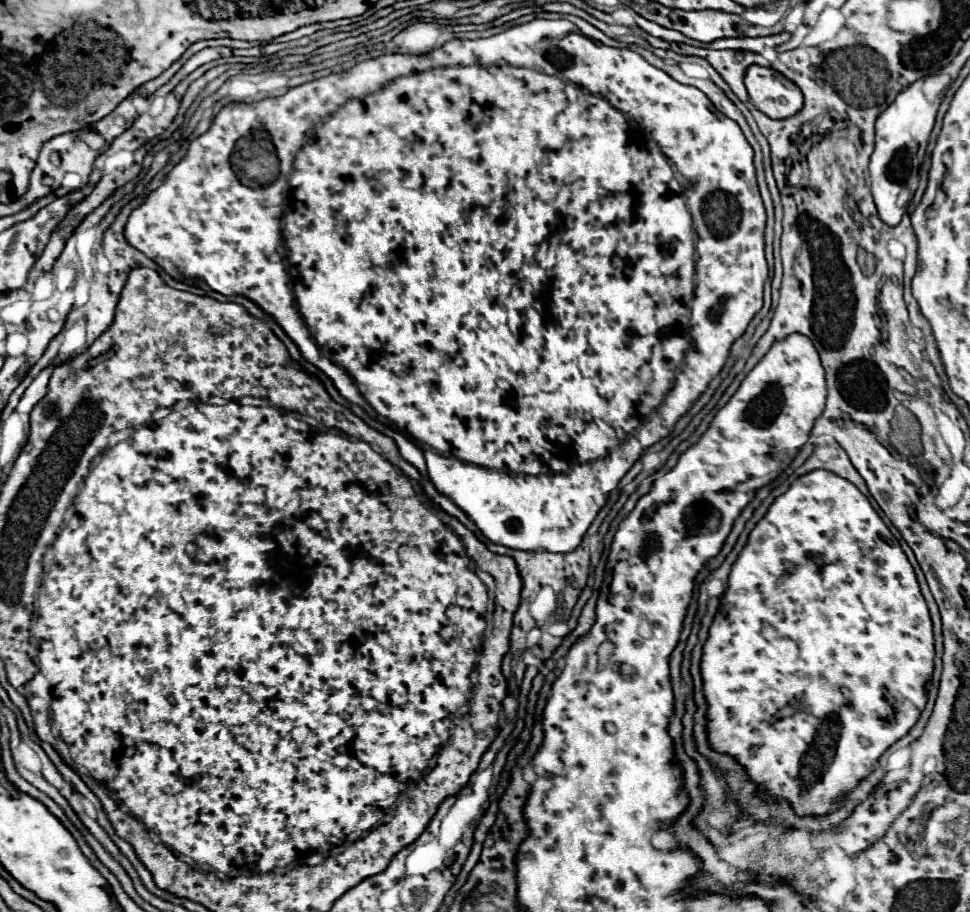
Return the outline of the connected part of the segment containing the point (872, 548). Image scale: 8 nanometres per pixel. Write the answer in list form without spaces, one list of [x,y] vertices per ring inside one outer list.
[[[813,470],[799,476],[785,494],[775,498],[763,520],[751,530],[743,552],[731,568],[727,592],[721,598],[719,612],[709,628],[709,638],[703,648],[701,676],[705,678],[703,692],[709,704],[707,718],[711,746],[723,754],[735,756],[745,766],[751,780],[761,786],[763,798],[785,798],[801,816],[837,810],[843,796],[875,768],[879,756],[911,730],[927,702],[925,682],[931,680],[935,657],[933,625],[913,566],[867,496],[863,496],[855,484],[829,470]]]

